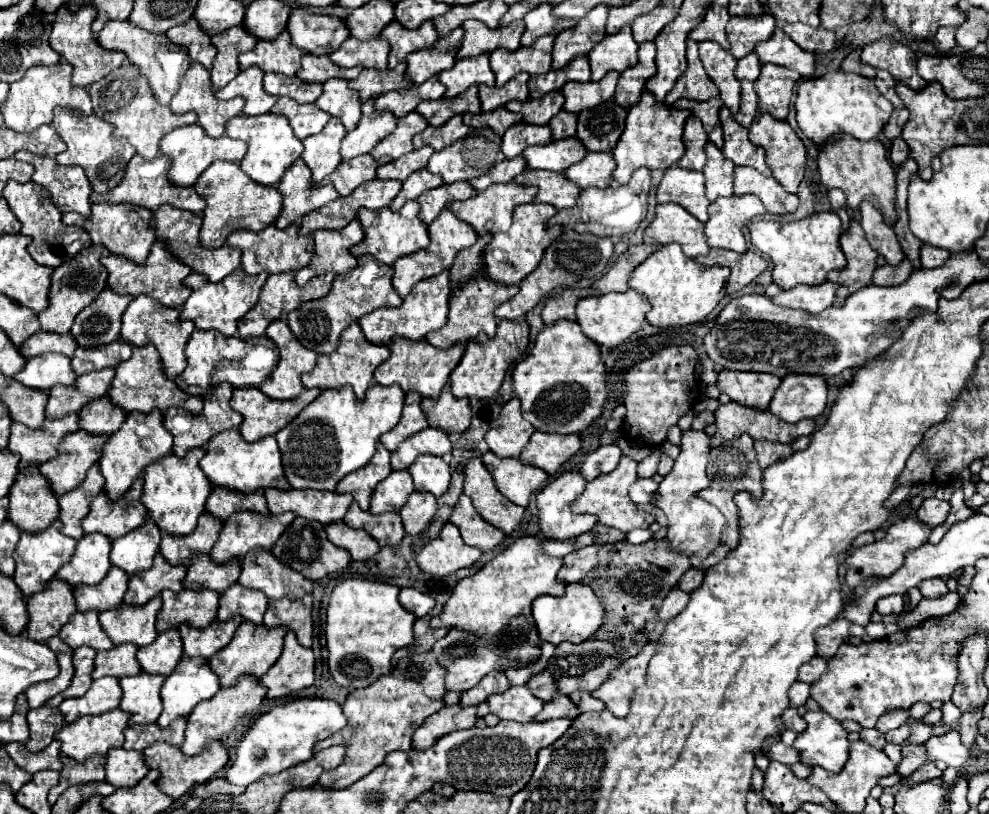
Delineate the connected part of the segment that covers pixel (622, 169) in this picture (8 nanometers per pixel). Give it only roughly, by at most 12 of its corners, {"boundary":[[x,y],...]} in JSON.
{"boundary":[[644,90],[614,148],[618,184],[684,156],[688,110]]}

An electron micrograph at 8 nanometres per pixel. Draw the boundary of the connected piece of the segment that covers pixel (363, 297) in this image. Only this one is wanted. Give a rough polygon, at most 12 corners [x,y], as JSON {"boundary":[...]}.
{"boundary":[[363,256],[286,320],[318,354],[376,308],[400,306],[392,266]]}

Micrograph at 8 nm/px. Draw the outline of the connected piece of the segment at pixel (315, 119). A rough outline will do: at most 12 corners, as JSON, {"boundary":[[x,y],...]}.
{"boundary":[[278,98],[272,108],[290,120],[294,134],[322,132],[330,116],[316,104]]}

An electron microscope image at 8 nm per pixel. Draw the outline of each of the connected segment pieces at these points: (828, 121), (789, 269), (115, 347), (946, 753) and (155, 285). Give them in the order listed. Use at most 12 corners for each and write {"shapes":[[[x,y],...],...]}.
{"shapes":[[[842,70],[804,80],[796,122],[822,148],[872,140],[894,106]],[[836,212],[756,220],[752,244],[784,290],[844,268]],[[124,338],[96,348],[78,348],[74,372],[116,368],[132,356]],[[958,732],[934,736],[926,746],[928,762],[964,768],[972,754]],[[156,240],[144,264],[110,254],[108,286],[182,308],[192,272]]]}

